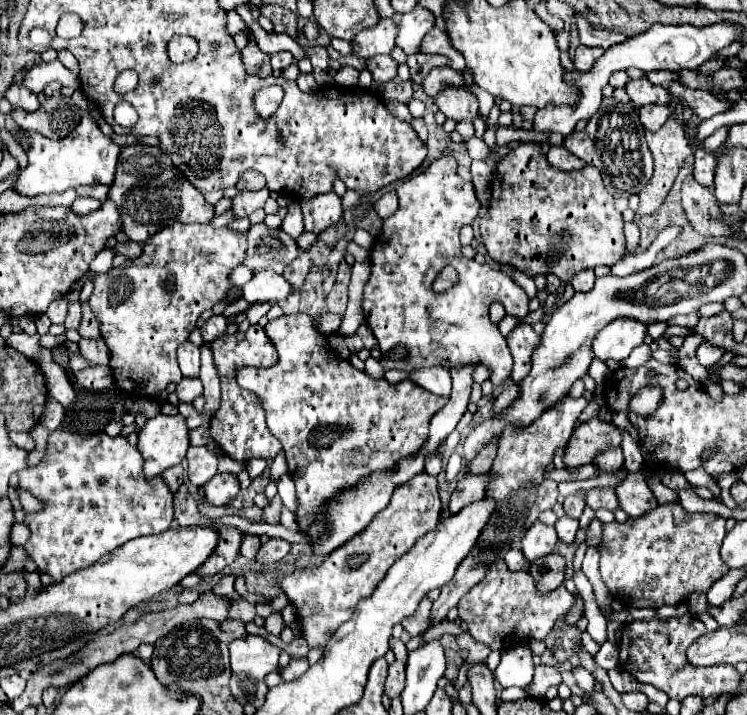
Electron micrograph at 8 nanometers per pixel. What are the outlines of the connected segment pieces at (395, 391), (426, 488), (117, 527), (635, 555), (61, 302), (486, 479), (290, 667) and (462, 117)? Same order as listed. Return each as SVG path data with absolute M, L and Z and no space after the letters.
M306 313L282 315L268 321L264 327L268 337L276 345L278 363L268 369L238 369L238 385L258 395L266 411L266 423L274 437L280 439L286 459L288 473L296 483L298 493L298 515L304 523L318 517L326 509L326 499L332 499L342 489L356 485L362 477L378 469L390 469L398 459L414 453L428 437L430 417L446 405L448 397L434 395L414 383L404 379L400 383L388 383L386 379L372 379L364 371L356 371L350 361L340 359L328 343L328 337L316 329L316 323Z
M420 473L406 485L398 487L388 507L380 511L360 535L332 551L320 567L296 569L282 581L282 589L298 611L302 635L308 639L310 647L324 647L328 643L328 631L336 631L344 621L348 621L354 613L354 605L358 605L362 597L374 593L390 565L402 557L420 535L438 525L440 509L442 503L436 477Z
M56 429L48 437L44 459L36 467L22 469L18 475L20 487L44 503L40 511L26 513L24 523L30 527L30 539L26 541L24 549L36 561L38 571L52 575L54 581L62 581L62 577L68 573L96 563L100 557L108 555L112 549L130 539L164 533L174 519L172 493L164 485L164 479L142 477L142 455L122 435L108 437L106 433L96 433L82 437L66 429Z
M678 501L664 503L654 509L654 513L646 513L646 517L638 517L638 521L626 523L606 523L604 537L598 545L600 551L600 575L606 583L610 595L620 601L652 601L652 605L668 605L670 601L680 603L692 593L708 593L714 581L728 573L726 563L720 557L720 545L726 535L726 519L716 513L688 513Z
M58 297L58 301L50 303L50 309L46 309L46 315L50 317L52 323L64 323L64 319L68 315L68 301L66 301L66 297Z
M490 471L486 473L462 473L460 479L456 481L456 489L452 491L450 499L450 513L458 513L464 505L480 501L486 497L486 485L490 483Z
M294 657L294 659L290 659L290 663L286 665L286 669L282 671L282 679L284 679L284 681L294 681L294 679L298 679L302 673L306 673L308 667L310 667L310 665L308 665L308 659L306 659L306 657Z
M446 89L436 97L438 109L452 121L474 121L480 115L478 101L470 91Z

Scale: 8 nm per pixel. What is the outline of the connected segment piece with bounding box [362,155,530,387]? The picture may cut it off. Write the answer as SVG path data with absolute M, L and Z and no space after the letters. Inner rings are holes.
M440 157L432 161L426 169L418 171L412 175L412 179L404 181L398 189L398 211L384 219L384 227L380 237L374 243L372 251L372 275L364 287L364 299L362 299L362 309L364 309L364 319L370 325L378 347L382 355L390 355L396 345L406 347L406 355L402 363L406 365L408 371L416 371L422 367L462 367L462 365L486 365L490 369L490 383L494 387L504 385L510 379L512 373L512 355L506 345L506 339L498 331L498 325L490 321L488 317L488 307L494 301L500 301L506 309L508 315L516 317L518 323L526 319L528 311L528 295L524 289L506 273L492 269L490 265L484 267L476 263L474 259L468 259L462 255L462 245L460 245L460 229L464 225L470 225L474 217L478 215L480 203L474 195L474 185L470 181L464 181L458 175L458 161L454 157ZM446 265L452 265L460 279L458 283L446 291L446 293L434 293L432 291L432 277L434 269L444 269Z

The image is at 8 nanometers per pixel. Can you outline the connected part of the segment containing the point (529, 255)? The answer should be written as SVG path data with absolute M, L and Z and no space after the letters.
M520 143L498 161L488 213L480 219L480 233L488 255L494 261L512 265L530 277L554 273L564 283L582 269L594 269L598 265L610 267L626 255L624 219L614 207L614 197L608 193L598 169L588 165L580 171L560 171L548 163L540 143Z

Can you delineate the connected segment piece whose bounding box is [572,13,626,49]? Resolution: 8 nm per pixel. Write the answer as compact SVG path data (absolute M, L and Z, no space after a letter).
M574 13L572 21L574 21L576 29L580 31L580 43L582 45L606 49L606 47L610 47L614 43L622 43L626 39L622 33L612 33L612 31L606 31L606 29L590 25L590 21L586 17L582 17L580 13Z

